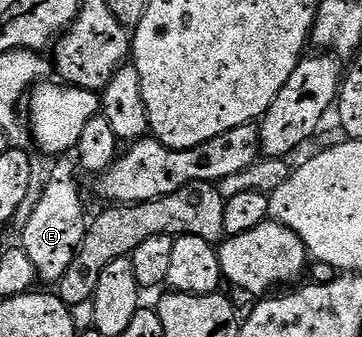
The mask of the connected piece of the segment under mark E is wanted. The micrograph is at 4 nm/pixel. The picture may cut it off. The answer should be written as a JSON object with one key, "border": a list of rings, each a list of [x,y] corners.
{"border":[[[60,161],[56,168],[52,171],[52,180],[44,187],[44,192],[40,195],[40,200],[36,203],[36,208],[32,212],[27,212],[28,220],[24,223],[24,236],[18,239],[19,246],[24,248],[26,257],[30,257],[30,261],[34,264],[37,280],[41,284],[52,283],[59,284],[62,277],[66,277],[66,269],[70,269],[70,261],[74,261],[76,256],[76,248],[82,245],[84,233],[86,230],[86,218],[84,219],[84,203],[80,200],[80,191],[76,188],[76,183],[72,180],[71,162]]]}

